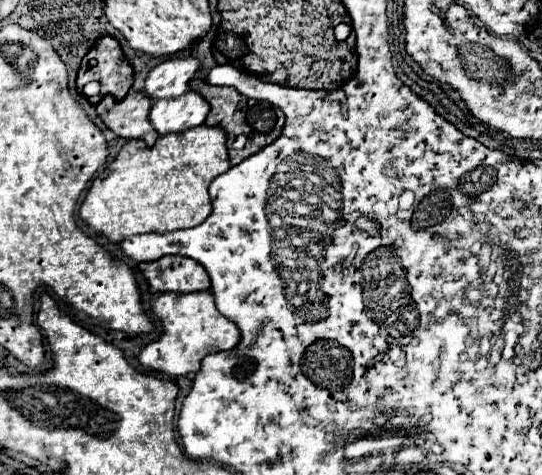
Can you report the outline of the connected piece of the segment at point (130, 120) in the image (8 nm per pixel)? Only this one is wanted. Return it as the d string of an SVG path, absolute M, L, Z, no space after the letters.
M128 92L128 96L122 100L104 96L96 106L100 120L116 136L126 140L142 138L148 146L152 146L158 134L156 130L152 130L152 124L148 122L148 110L150 110L150 98L142 92Z

